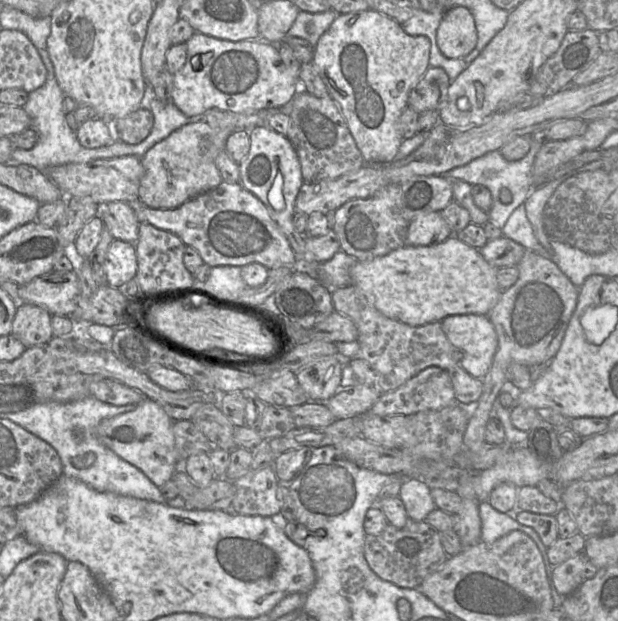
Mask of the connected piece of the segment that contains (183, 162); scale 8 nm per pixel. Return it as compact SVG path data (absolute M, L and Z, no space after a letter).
M288 106L228 115L228 126L225 128L212 128L201 120L173 131L141 158L145 172L140 181L139 199L153 209L173 209L216 188L223 182L223 179L215 164L215 159L222 150L225 150L229 135L237 130L249 131L256 126L265 125L267 117L277 112L288 114Z

